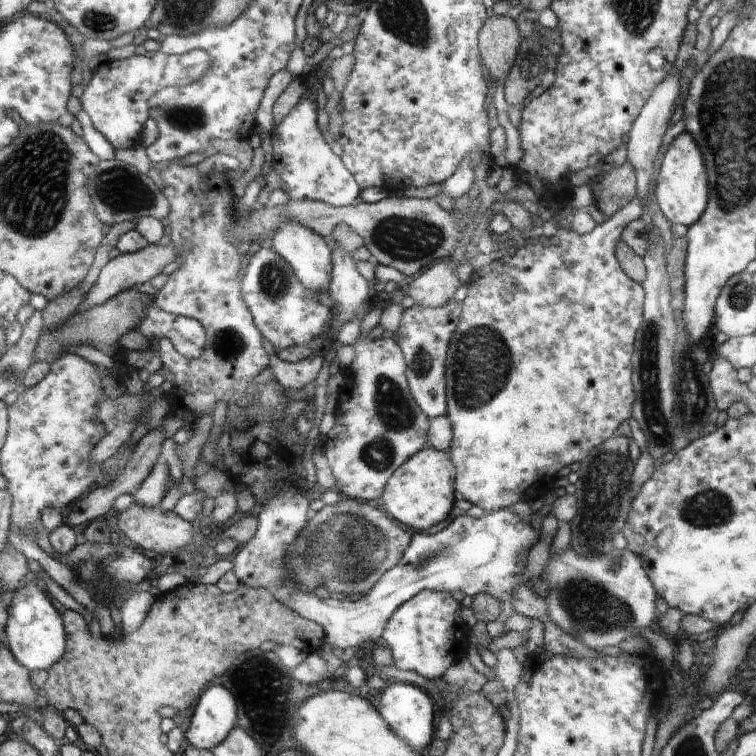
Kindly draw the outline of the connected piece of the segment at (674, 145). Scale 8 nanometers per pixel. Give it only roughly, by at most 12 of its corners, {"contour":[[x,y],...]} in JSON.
{"contour":[[692,136],[672,140],[656,202],[690,227],[708,205],[704,160]]}

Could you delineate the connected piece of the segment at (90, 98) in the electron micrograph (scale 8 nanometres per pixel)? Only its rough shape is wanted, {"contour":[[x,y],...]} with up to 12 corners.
{"contour":[[203,51],[106,60],[81,101],[117,150],[140,146],[152,98],[207,71]]}

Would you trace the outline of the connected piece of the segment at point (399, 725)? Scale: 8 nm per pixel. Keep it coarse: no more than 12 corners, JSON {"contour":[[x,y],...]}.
{"contour":[[398,682],[377,712],[414,753],[434,733],[432,700]]}

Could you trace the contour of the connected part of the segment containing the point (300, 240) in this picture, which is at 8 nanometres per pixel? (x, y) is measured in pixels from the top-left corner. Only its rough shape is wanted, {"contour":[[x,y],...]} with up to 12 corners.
{"contour":[[285,223],[270,248],[311,292],[329,288],[332,250],[305,225]]}

